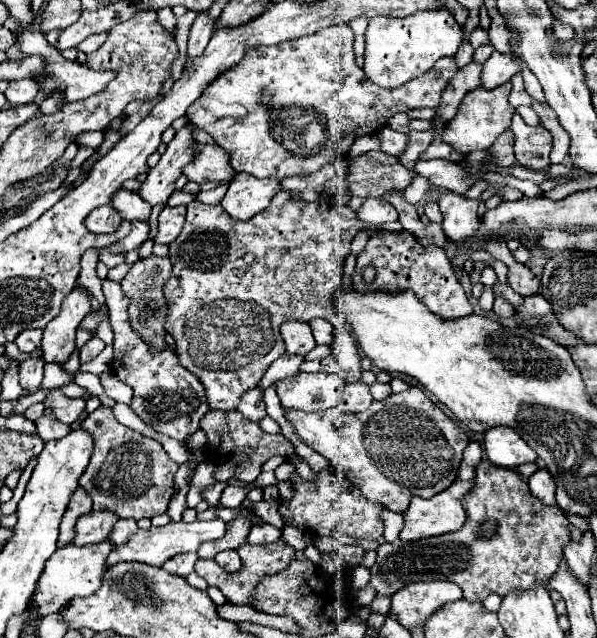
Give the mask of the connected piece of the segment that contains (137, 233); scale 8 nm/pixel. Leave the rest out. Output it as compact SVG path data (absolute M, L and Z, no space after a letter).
M131 223L131 233L125 237L125 239L121 239L121 241L117 241L109 251L111 253L127 253L127 251L131 251L131 249L135 249L135 247L139 247L145 239L147 239L147 233L149 233L149 225L147 223Z

